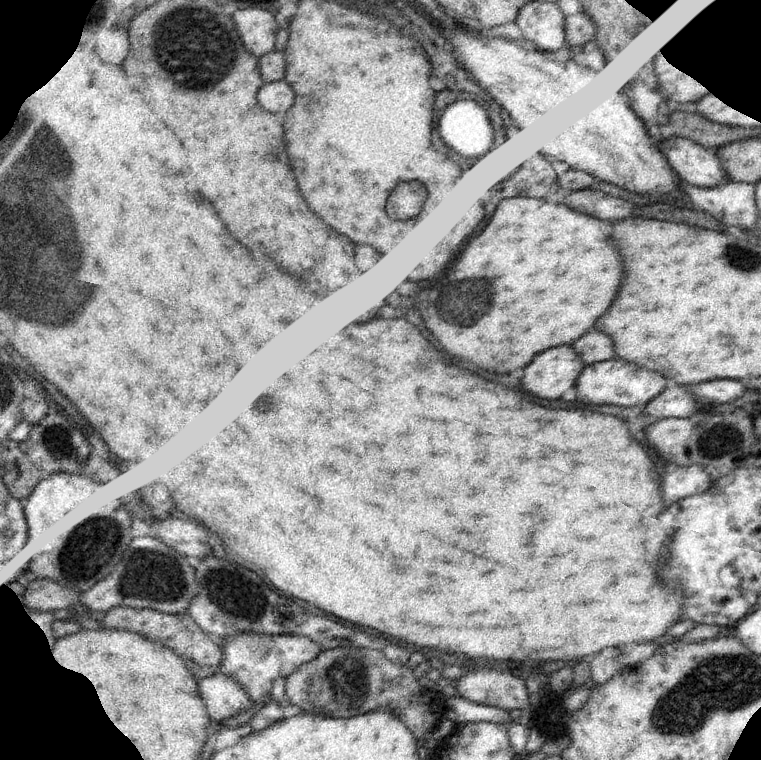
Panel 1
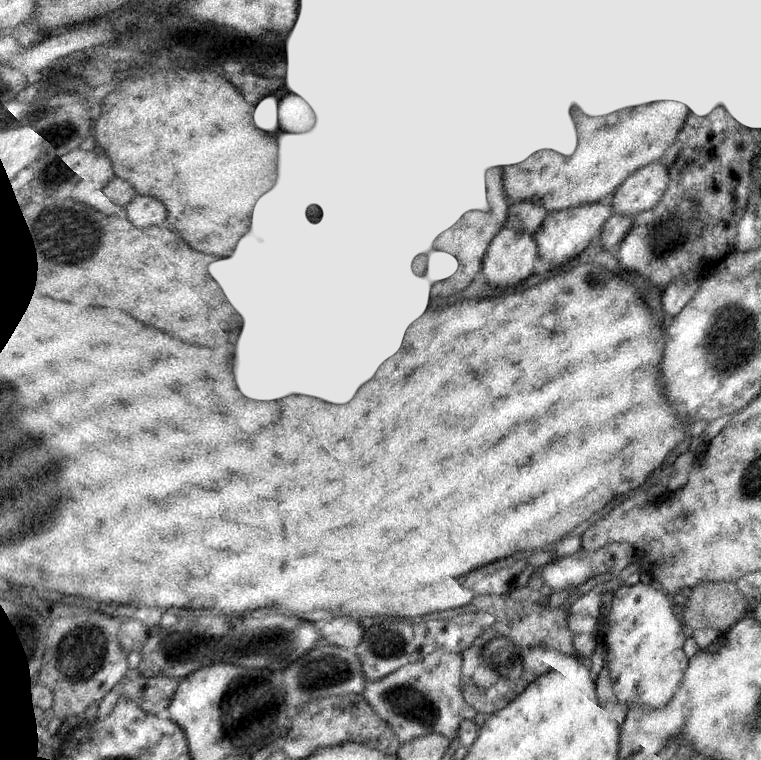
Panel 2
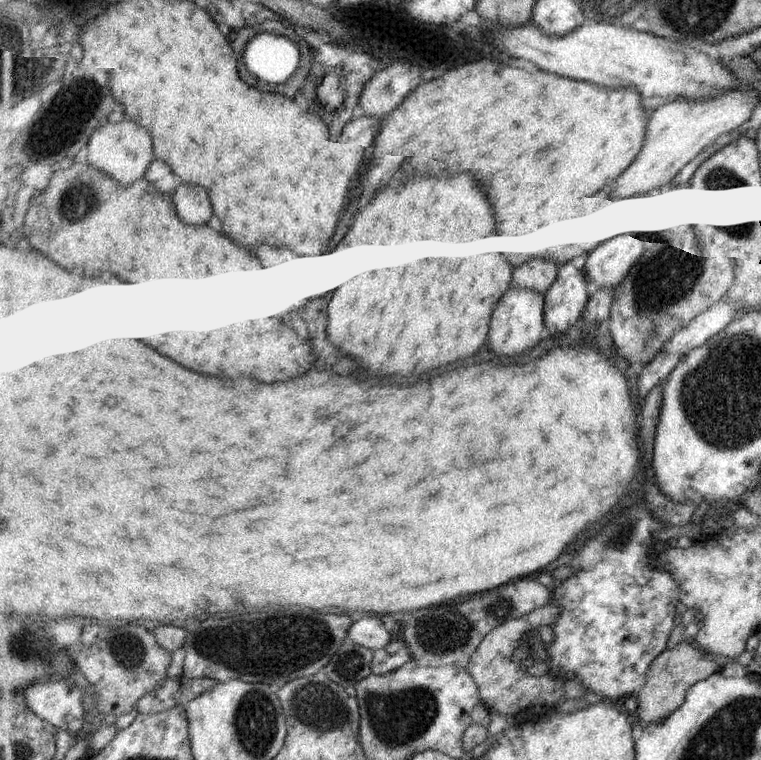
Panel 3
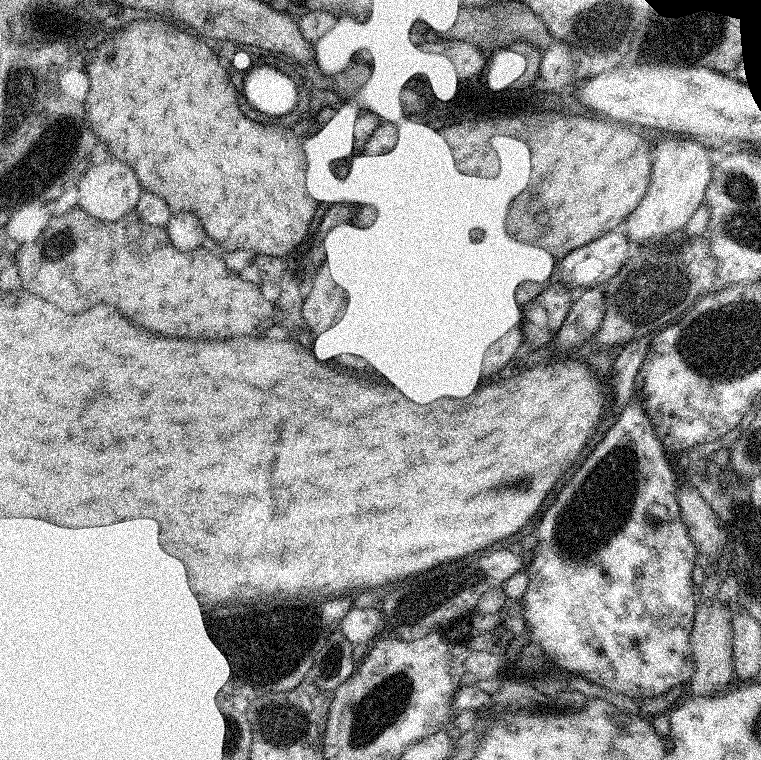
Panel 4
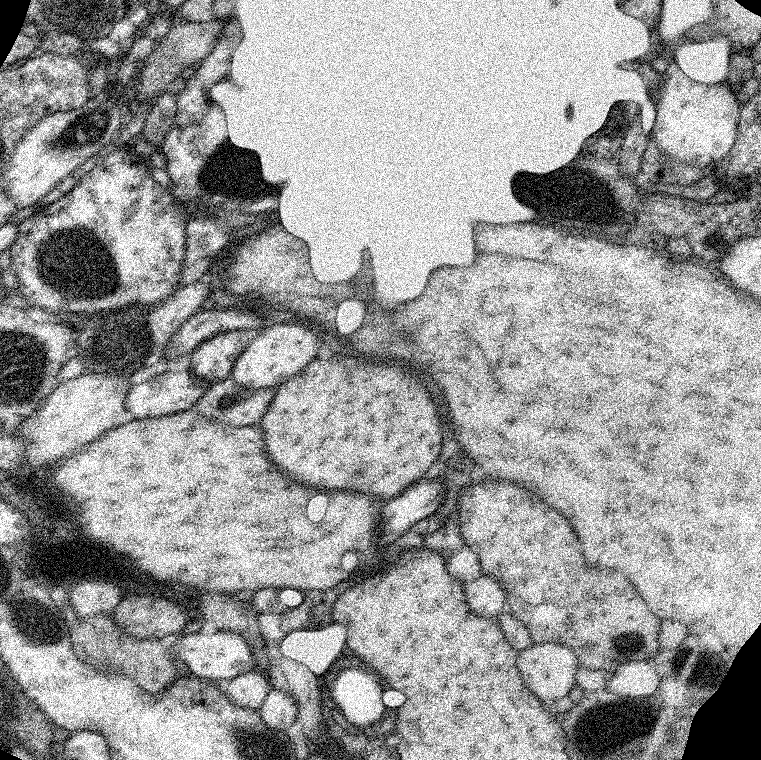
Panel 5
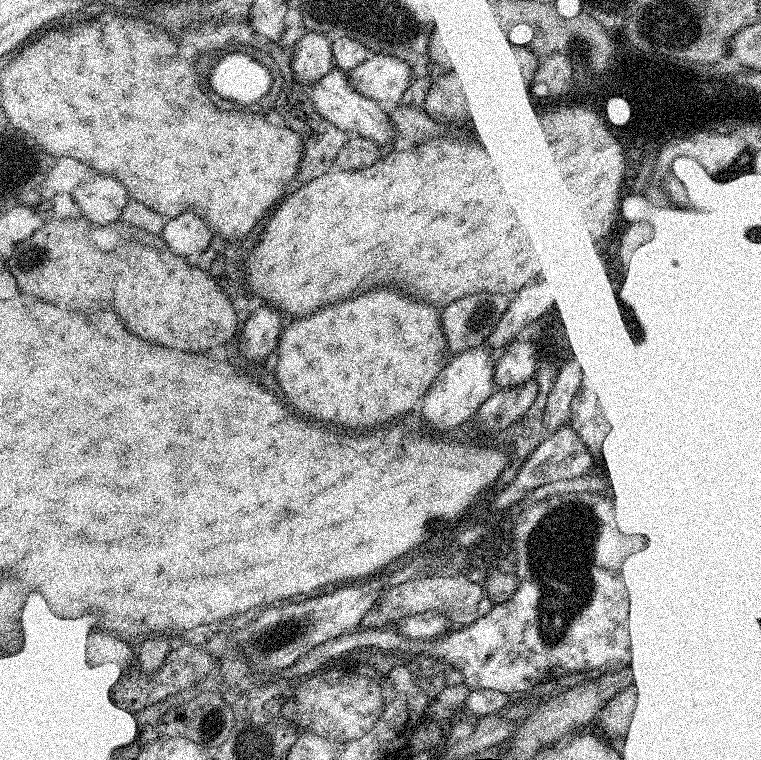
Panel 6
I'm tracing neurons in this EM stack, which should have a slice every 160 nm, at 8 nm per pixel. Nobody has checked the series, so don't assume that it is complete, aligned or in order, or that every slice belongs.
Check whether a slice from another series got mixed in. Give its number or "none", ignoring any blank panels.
none

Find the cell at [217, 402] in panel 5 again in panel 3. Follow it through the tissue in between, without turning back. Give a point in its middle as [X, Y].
[539, 275]

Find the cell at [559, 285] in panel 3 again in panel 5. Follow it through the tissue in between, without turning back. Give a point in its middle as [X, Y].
[212, 359]

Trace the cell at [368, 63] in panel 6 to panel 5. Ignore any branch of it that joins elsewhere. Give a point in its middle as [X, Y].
[223, 654]

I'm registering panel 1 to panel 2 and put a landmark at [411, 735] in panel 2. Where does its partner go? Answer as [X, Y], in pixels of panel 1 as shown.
[218, 687]

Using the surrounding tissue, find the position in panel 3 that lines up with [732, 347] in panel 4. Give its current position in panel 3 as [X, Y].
[725, 405]

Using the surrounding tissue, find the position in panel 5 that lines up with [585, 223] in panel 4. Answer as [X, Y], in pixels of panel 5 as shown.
[132, 443]

